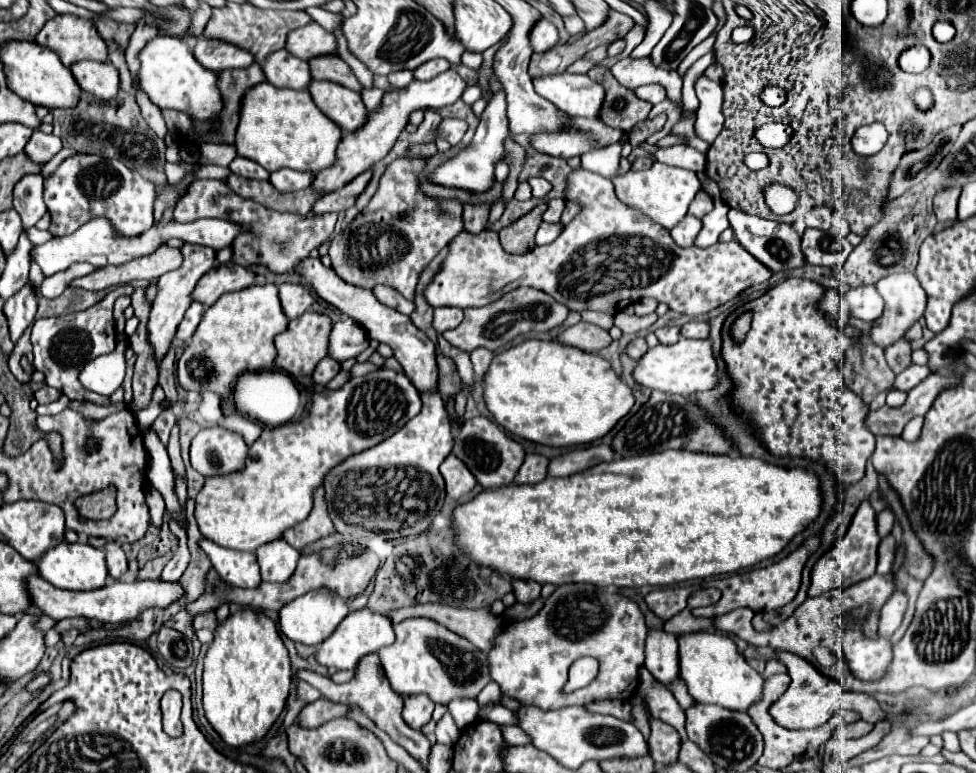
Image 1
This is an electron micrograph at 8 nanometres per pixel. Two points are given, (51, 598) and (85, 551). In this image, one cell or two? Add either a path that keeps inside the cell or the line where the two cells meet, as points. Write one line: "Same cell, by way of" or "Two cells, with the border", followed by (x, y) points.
Two cells, with the border (37, 575), (50, 582), (52, 586), (56, 586), (57, 589), (73, 590), (74, 592), (100, 589), (110, 580)

